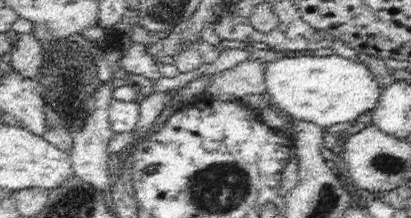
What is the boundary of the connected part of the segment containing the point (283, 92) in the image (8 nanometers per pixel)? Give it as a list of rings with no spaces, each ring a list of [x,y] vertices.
[[[332,54],[332,56],[322,56],[322,58],[320,56],[285,57],[267,64],[266,80],[264,80],[266,93],[270,95],[272,103],[294,119],[310,122],[321,128],[334,128],[334,126],[340,126],[340,123],[356,120],[366,111],[378,112],[377,102],[382,92],[380,82],[363,63]]]

